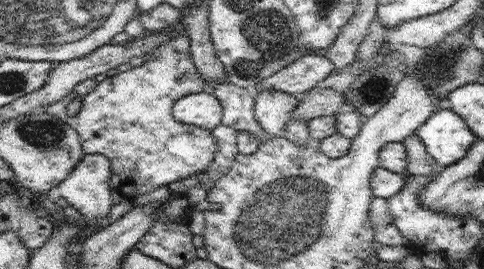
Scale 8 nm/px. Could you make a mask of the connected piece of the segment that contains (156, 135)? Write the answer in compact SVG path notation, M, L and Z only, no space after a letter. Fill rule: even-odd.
M187 34L176 35L169 41L164 41L153 52L149 52L145 56L146 61L143 65L119 72L114 76L102 76L95 89L79 97L83 105L77 116L69 116L66 112L67 105L75 98L73 94L43 107L43 113L54 115L79 134L85 154L101 154L109 158L112 171L119 175L120 179L116 191L123 199L131 200L141 194L153 194L153 190L157 187L167 186L174 181L204 171L214 160L217 144L212 130L188 126L176 120L172 114L176 101L184 95L203 92L206 87L191 57L189 44L191 40Z

